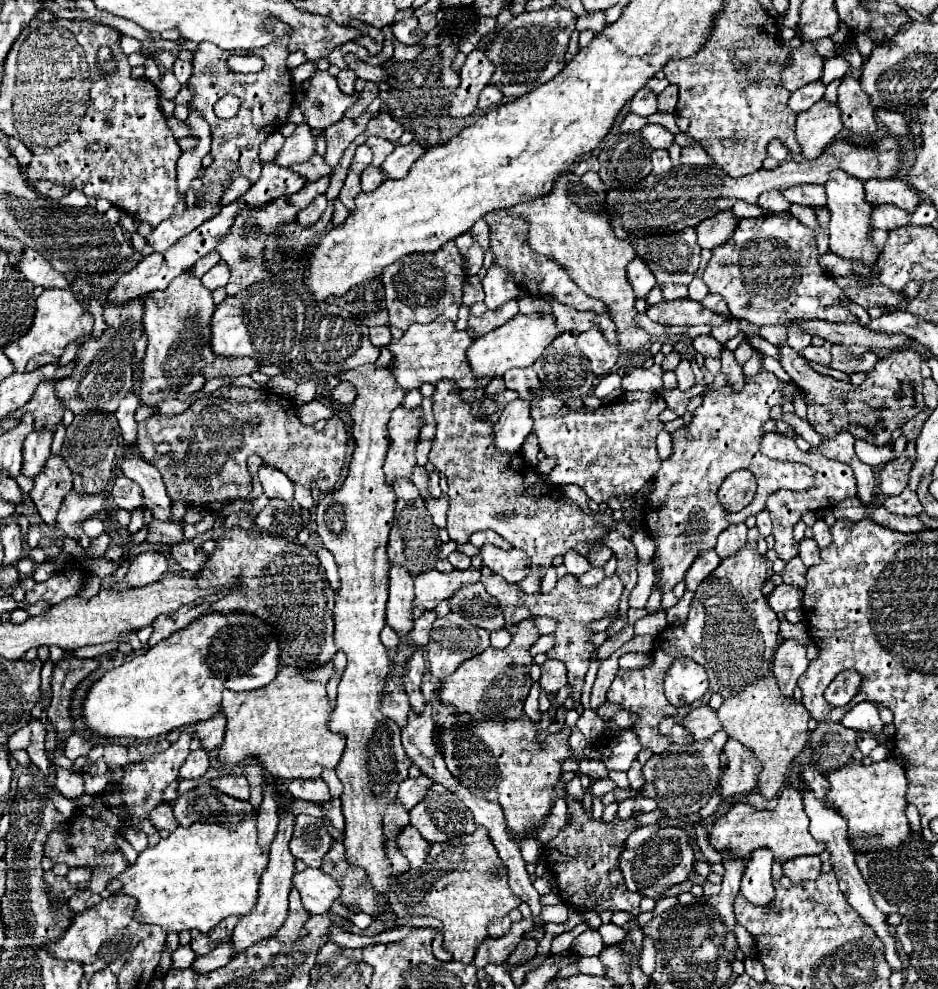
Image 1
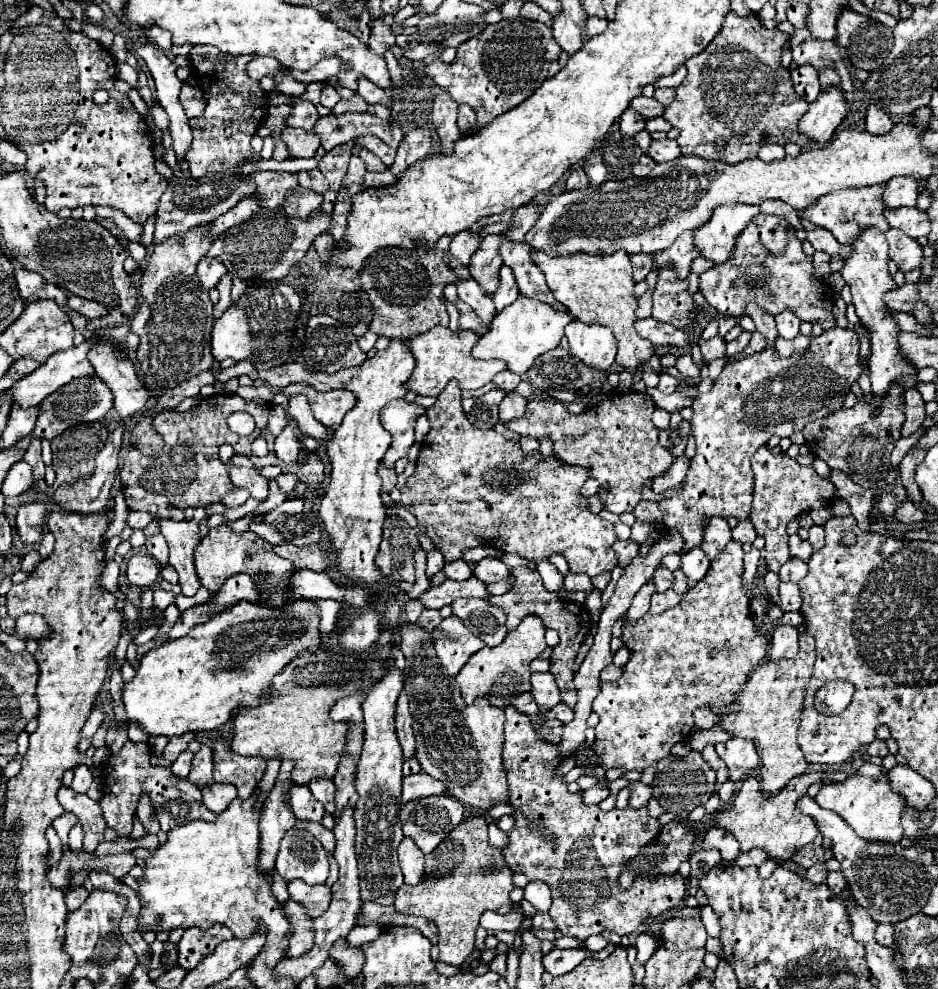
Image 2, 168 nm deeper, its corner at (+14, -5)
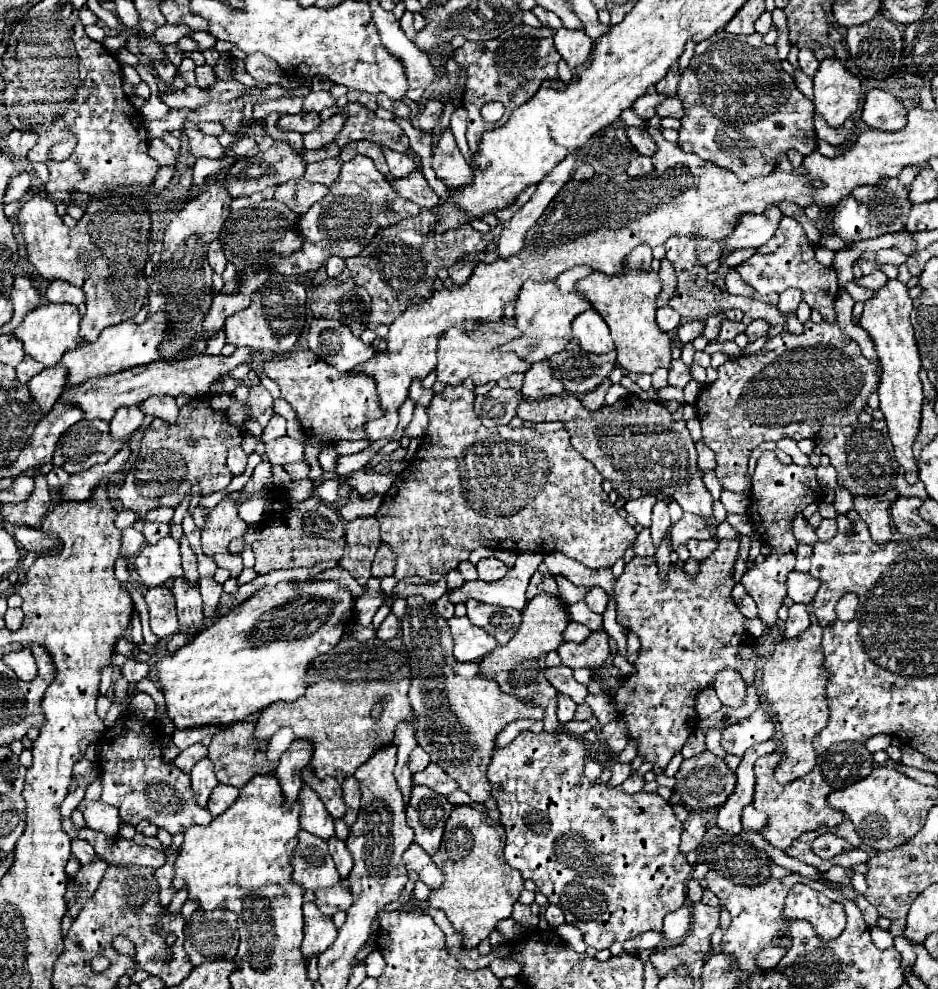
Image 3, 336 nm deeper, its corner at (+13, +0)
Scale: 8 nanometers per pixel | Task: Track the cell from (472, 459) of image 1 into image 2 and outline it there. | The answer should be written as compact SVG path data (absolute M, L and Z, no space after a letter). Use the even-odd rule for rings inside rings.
M450 381L448 387L438 395L438 401L428 409L428 421L430 421L430 433L426 435L426 441L422 445L422 451L418 455L418 461L416 461L416 473L414 473L414 479L416 483L410 487L408 483L402 487L402 497L398 501L398 505L406 507L422 527L426 527L426 535L430 537L430 541L442 551L444 555L444 561L446 563L452 563L452 561L458 561L462 559L464 555L464 549L470 549L470 547L488 547L488 545L496 545L498 551L508 551L508 553L516 553L524 559L532 559L532 561L544 561L548 559L550 553L560 553L566 561L568 561L568 567L572 573L586 573L588 577L596 577L600 575L602 571L612 571L618 563L618 557L614 555L614 549L612 545L618 541L616 533L614 533L614 525L600 519L598 515L594 515L590 509L588 509L588 501L586 497L582 497L580 489L582 485L586 483L586 479L590 477L588 475L588 469L584 467L578 467L578 465L568 465L568 463L562 463L554 453L550 453L550 457L542 457L540 451L534 451L532 455L526 455L522 453L518 441L514 439L506 439L502 433L494 431L494 429L478 429L474 427L468 419L466 419L466 413L462 407L462 395L461 389L458 387L458 383Z

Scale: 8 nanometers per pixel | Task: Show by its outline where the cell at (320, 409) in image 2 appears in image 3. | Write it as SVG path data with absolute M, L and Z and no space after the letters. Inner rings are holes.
M309 350L293 352L287 358L271 358L263 364L265 374L281 388L281 396L293 406L307 436L323 436L325 440L363 440L363 422L379 418L379 398L375 398L375 382L363 374L339 372L325 366Z

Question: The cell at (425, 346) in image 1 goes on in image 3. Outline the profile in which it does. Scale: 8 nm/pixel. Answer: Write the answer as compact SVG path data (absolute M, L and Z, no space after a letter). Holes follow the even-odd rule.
M499 322L499 324L475 324L473 330L463 332L463 328L451 326L447 332L443 332L439 336L439 362L435 366L435 374L437 380L443 384L451 384L457 386L463 380L471 378L475 386L483 386L491 380L499 380L503 374L511 374L511 372L527 372L529 364L523 362L515 352L497 352L497 346L507 344L509 340L513 340L515 336L519 336L519 332L511 326L511 322Z

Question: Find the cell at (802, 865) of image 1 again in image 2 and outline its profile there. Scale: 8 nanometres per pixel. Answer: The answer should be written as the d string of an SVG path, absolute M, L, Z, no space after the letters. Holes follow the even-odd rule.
M818 863L818 865L814 865L814 867L810 867L810 869L806 871L806 877L808 877L808 881L812 881L812 883L824 883L826 877L828 877L828 869L826 869L826 865Z

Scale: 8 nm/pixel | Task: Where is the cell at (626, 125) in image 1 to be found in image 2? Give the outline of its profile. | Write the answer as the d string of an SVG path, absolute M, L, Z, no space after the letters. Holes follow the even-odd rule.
M626 109L624 115L620 117L620 131L624 135L636 135L646 127L646 121L642 119L642 115L636 115L634 109Z

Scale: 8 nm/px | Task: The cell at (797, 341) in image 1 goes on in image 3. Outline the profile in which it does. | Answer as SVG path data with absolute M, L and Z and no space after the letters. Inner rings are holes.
M791 288L791 290L785 290L781 294L777 308L781 310L781 314L793 314L797 310L799 302L801 302L801 292L795 290L795 288Z

